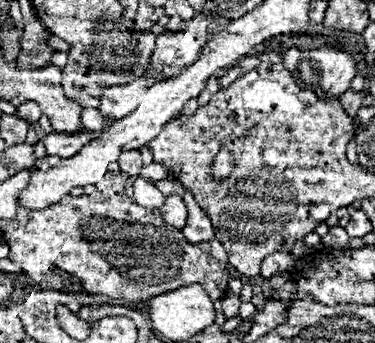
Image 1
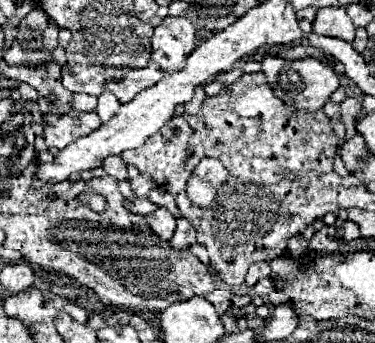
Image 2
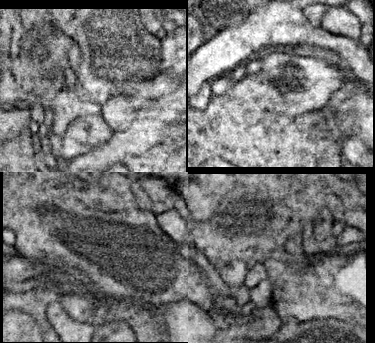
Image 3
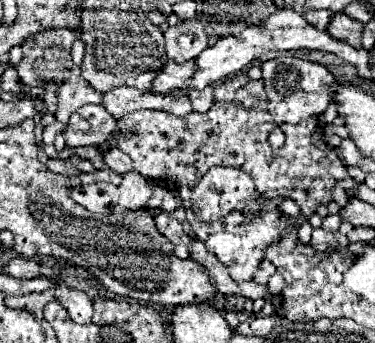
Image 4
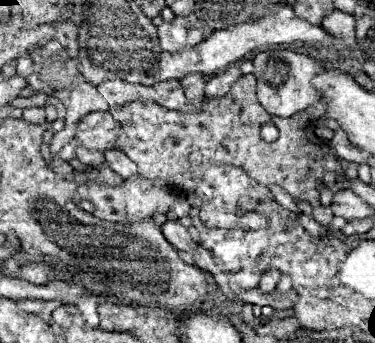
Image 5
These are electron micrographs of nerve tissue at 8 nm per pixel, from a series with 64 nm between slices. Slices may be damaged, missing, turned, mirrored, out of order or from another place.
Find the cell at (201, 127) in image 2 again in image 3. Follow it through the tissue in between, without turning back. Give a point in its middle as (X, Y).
(294, 162)

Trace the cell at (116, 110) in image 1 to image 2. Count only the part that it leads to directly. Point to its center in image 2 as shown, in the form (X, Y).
(137, 80)

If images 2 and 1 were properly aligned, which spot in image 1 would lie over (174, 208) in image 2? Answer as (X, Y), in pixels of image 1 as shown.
(188, 200)

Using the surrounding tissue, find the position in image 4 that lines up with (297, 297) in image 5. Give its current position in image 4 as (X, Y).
(290, 290)

